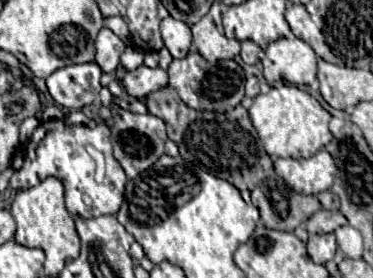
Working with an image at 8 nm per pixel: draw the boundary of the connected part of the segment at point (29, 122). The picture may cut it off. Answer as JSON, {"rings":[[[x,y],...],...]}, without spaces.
{"rings":[[[28,117],[28,119],[22,121],[22,125],[20,125],[20,141],[22,141],[22,143],[26,143],[28,137],[32,137],[34,129],[38,127],[38,123],[40,123],[40,121],[38,121],[36,117]]]}

